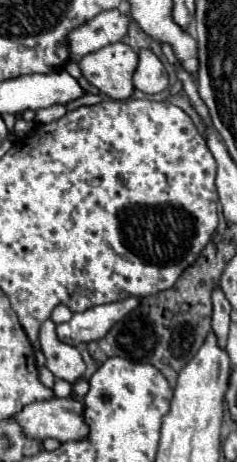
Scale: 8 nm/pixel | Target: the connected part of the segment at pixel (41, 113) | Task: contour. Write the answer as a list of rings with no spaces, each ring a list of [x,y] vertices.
[[[53,105],[51,107],[45,109],[38,109],[36,111],[36,123],[38,125],[42,125],[42,123],[50,123],[50,121],[56,121],[56,119],[60,119],[62,115],[66,115],[67,110],[64,105]]]

